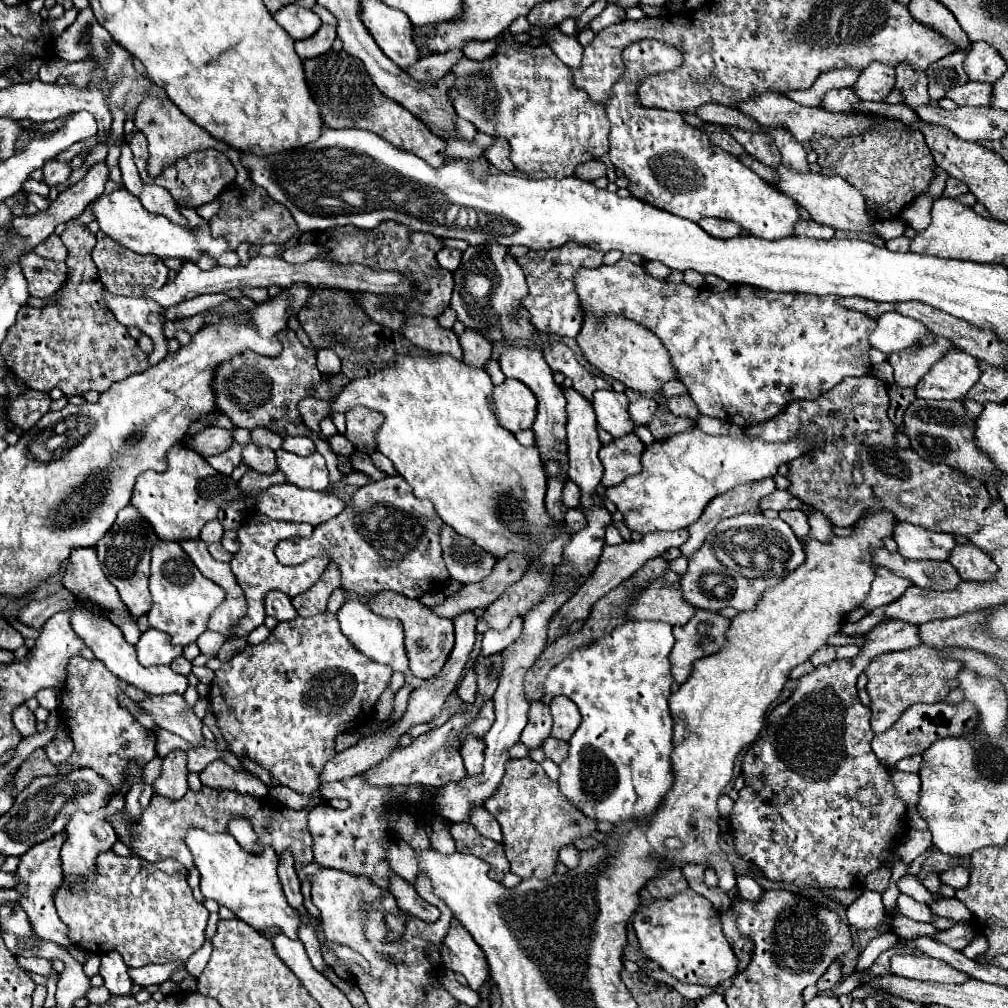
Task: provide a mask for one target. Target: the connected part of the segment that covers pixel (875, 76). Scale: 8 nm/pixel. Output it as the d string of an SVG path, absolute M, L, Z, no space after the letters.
M872 63L860 73L856 83L852 85L852 91L858 95L860 101L884 101L884 97L894 87L894 77L894 69Z

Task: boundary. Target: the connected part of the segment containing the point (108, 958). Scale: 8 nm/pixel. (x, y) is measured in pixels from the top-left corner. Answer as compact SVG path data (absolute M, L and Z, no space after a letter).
M106 953L102 955L102 965L100 965L100 975L104 977L104 985L112 995L128 995L132 989L132 979L128 977L128 967L124 965L124 959L120 953Z

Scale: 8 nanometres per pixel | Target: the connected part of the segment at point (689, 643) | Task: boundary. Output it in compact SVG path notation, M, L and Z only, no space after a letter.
M696 611L696 617L682 627L674 627L676 643L670 651L670 667L676 683L684 683L696 659L716 653L724 643L730 621L712 611Z

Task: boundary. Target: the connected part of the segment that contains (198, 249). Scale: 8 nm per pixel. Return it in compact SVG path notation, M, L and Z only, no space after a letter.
M118 189L112 191L110 195L104 193L100 195L94 203L90 203L90 209L100 225L100 231L114 239L116 243L124 245L126 249L146 255L158 255L158 257L178 257L178 259L196 259L202 251L220 257L222 253L228 251L228 243L224 239L214 239L208 233L208 223L202 225L198 231L188 231L188 229L180 229L180 225L172 225L172 221L168 221L166 217L148 213L140 199L130 195L126 189Z

